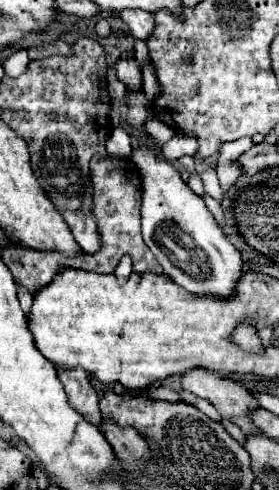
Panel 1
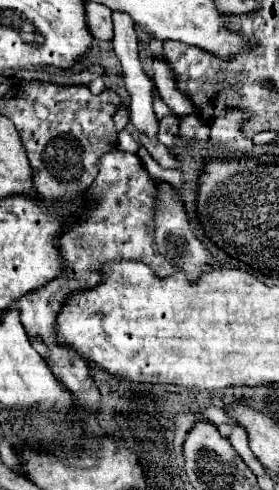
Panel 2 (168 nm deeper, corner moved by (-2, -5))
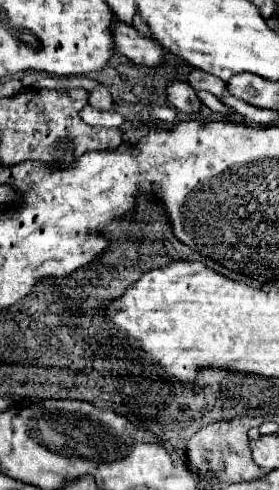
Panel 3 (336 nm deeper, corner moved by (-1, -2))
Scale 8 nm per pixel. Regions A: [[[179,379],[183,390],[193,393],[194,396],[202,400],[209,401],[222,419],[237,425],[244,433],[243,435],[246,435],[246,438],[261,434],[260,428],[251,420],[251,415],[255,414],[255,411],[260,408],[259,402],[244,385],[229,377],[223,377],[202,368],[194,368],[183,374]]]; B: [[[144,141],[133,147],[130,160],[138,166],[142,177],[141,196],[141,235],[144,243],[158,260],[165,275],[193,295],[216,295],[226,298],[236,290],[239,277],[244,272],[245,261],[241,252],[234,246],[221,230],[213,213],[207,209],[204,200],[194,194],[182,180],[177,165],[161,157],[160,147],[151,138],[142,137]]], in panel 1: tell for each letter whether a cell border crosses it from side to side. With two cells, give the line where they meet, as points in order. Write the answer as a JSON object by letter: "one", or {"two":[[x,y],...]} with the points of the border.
{"A":"one","B":"one"}

